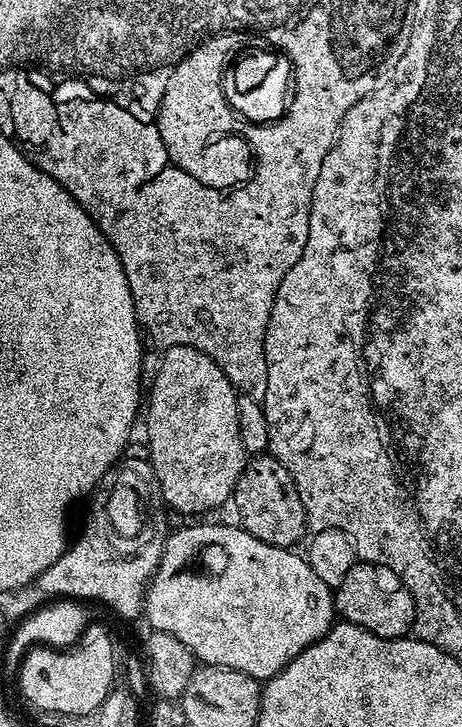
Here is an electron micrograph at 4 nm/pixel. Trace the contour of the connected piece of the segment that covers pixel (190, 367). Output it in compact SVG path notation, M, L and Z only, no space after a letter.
M179 344L167 349L160 360L160 369L156 372L156 377L152 380L152 389L146 392L146 412L148 408L148 456L152 459L152 472L156 475L154 479L155 487L158 489L158 496L165 500L176 512L181 512L188 518L196 518L199 512L212 512L215 508L226 505L232 499L232 492L236 488L238 478L242 474L246 463L246 453L242 446L242 438L238 434L238 393L233 388L231 382L226 378L226 374L209 358L202 354L202 350L193 348L190 344Z

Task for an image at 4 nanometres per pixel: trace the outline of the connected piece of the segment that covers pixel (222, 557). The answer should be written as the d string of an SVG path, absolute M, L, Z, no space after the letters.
M200 522L189 523L192 524L189 528L180 528L173 536L171 533L165 539L160 564L146 585L142 601L143 619L148 619L147 627L149 629L174 634L174 638L178 638L178 642L182 642L182 646L189 648L201 665L217 664L223 668L238 670L242 674L250 674L255 680L267 682L272 676L277 676L290 661L298 658L298 654L302 654L302 650L306 650L314 642L318 642L332 628L334 623L333 589L328 588L326 582L322 582L322 578L318 578L318 574L314 574L314 570L310 570L307 559L301 553L299 556L299 551L291 548L279 548L273 544L262 542L258 538L254 538L254 534L250 534L245 528L239 526L231 528L228 524L196 523Z

